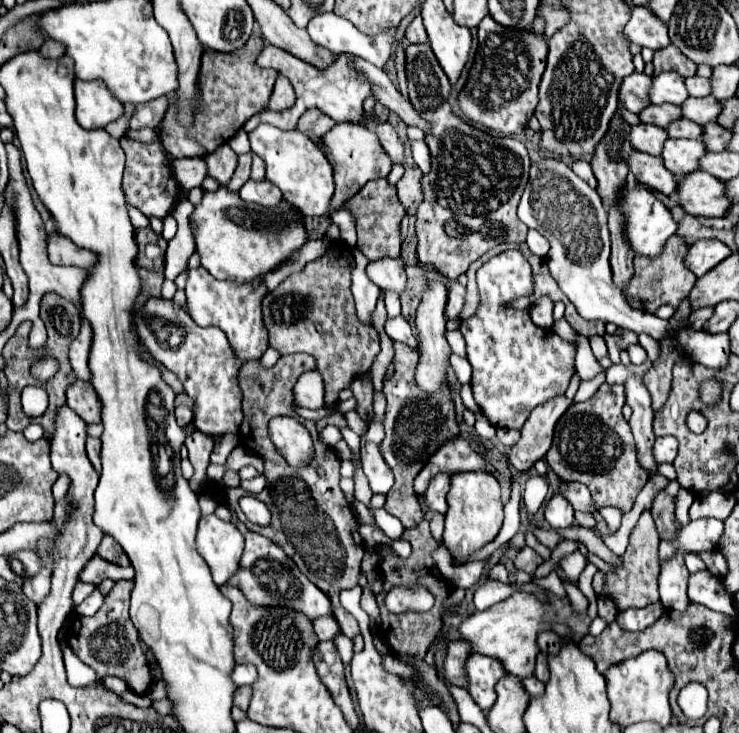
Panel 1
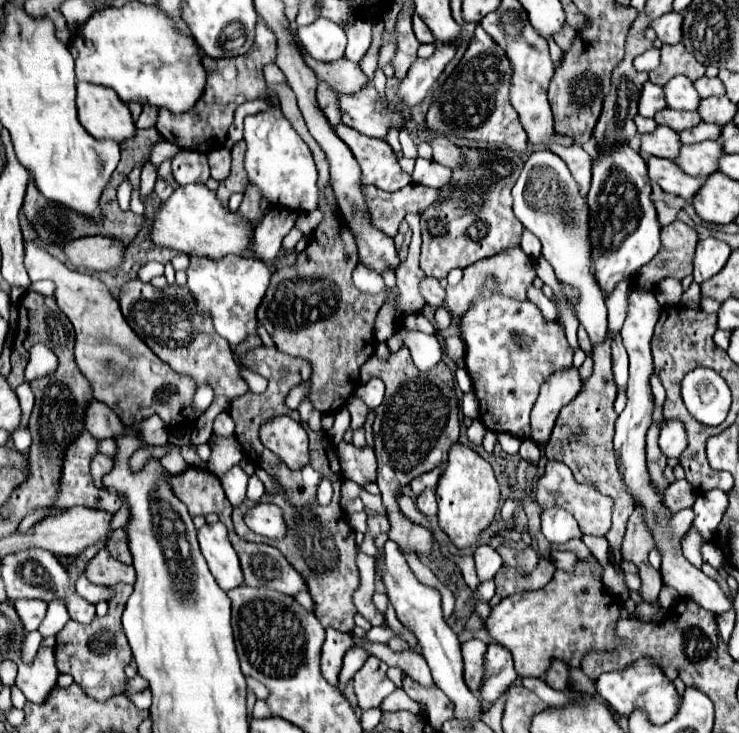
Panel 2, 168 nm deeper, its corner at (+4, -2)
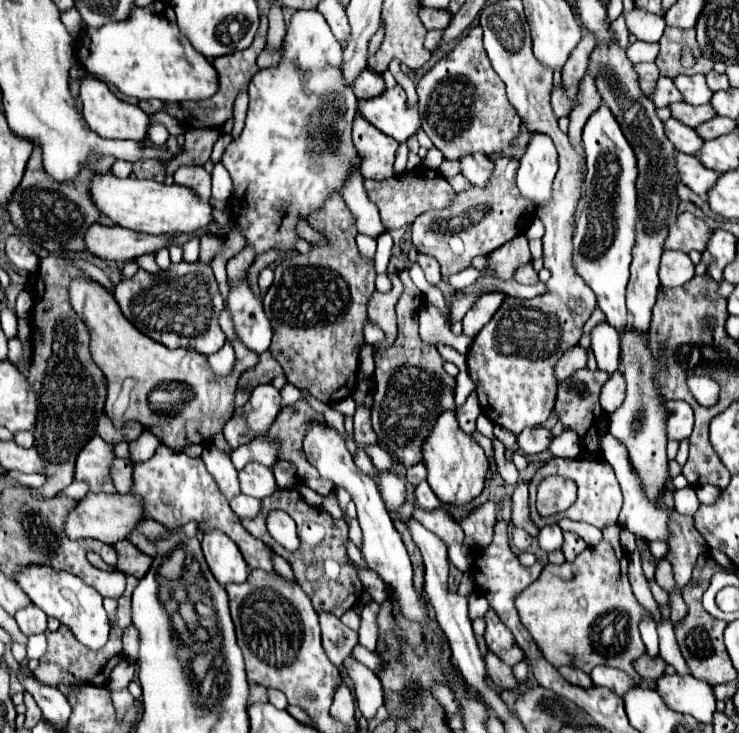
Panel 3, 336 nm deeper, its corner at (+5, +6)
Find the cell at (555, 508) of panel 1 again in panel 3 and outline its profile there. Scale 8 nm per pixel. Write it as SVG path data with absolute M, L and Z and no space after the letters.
M554 524L554 526L544 526L542 530L540 530L540 534L538 534L538 540L540 540L540 546L546 550L546 552L552 552L552 550L556 550L556 548L560 548L562 546L562 530L560 530L560 526L558 524Z

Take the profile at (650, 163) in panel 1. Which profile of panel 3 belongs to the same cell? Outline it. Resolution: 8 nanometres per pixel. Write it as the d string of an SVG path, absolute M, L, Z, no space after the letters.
M674 152L674 160L678 180L698 196L706 196L706 192L714 186L714 180L718 180L716 172L704 168L696 156Z

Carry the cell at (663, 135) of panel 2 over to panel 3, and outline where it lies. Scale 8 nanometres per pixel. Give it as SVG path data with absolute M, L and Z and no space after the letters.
M674 118L664 122L664 132L678 152L696 154L696 150L702 146L702 138L696 134L696 130L690 126L684 126L682 122Z

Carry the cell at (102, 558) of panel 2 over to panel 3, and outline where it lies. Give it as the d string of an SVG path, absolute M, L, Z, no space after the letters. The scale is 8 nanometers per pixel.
M120 540L116 544L112 544L116 554L118 554L118 562L116 562L116 570L124 572L124 574L130 574L134 578L142 578L150 564L152 564L152 558L134 550L132 544L128 540Z

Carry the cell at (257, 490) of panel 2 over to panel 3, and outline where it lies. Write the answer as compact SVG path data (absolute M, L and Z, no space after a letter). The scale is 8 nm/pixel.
M248 464L246 468L242 468L238 472L238 480L240 480L240 490L246 496L254 496L254 498L266 498L272 496L276 486L272 468L266 468L262 464Z

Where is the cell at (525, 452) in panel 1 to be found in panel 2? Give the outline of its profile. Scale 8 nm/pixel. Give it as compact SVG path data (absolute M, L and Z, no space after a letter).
M573 366L563 368L563 372L555 372L555 376L549 376L543 382L541 394L531 414L531 436L529 438L533 442L537 444L547 442L561 408L567 402L571 402L579 390L581 390L581 378L579 378L579 370Z

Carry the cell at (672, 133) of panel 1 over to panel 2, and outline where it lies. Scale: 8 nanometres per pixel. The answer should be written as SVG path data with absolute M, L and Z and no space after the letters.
M701 122L701 124L695 126L695 128L683 130L683 132L681 132L681 140L683 140L683 144L703 142L703 140L719 140L719 132L721 132L719 126L715 126L715 124L707 124L707 122Z

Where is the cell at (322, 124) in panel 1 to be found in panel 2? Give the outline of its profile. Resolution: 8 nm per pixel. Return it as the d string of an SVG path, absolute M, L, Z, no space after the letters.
M319 82L319 88L317 88L317 102L319 102L321 110L325 112L327 120L329 120L333 126L337 126L337 124L341 122L341 120L339 120L339 102L335 100L337 94L339 94L339 92L335 92L329 84Z

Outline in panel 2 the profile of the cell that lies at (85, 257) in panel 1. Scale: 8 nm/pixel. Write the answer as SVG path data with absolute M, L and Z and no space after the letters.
M85 236L71 240L63 250L73 266L83 266L99 272L117 268L123 262L127 246L107 236Z

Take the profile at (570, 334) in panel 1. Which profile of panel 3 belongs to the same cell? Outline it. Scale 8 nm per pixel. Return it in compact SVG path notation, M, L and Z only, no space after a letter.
M526 264L526 268L518 268L518 272L514 274L514 278L520 282L520 284L534 284L538 280L538 274L534 272L532 264Z

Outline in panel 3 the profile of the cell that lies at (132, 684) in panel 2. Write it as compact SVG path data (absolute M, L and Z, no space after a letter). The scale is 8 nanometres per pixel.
M122 688L122 690L114 690L112 692L112 702L114 702L114 708L116 708L118 716L124 716L126 708L130 708L130 704L134 702L134 698L128 692L128 688Z

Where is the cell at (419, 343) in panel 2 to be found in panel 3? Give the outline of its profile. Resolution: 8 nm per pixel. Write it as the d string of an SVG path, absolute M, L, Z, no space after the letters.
M426 302L420 310L420 338L430 346L438 346L438 344L452 346L463 355L468 353L473 342L473 339L468 338L464 333L456 336L450 332L446 318L430 302Z

